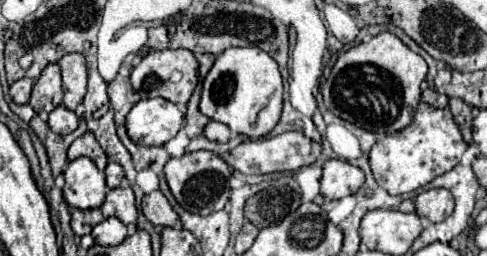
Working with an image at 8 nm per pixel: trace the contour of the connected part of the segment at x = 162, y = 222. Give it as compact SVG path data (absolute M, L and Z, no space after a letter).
M154 190L144 196L142 200L142 214L146 220L150 220L154 226L174 226L178 222L176 212L168 204L166 196L160 190Z

